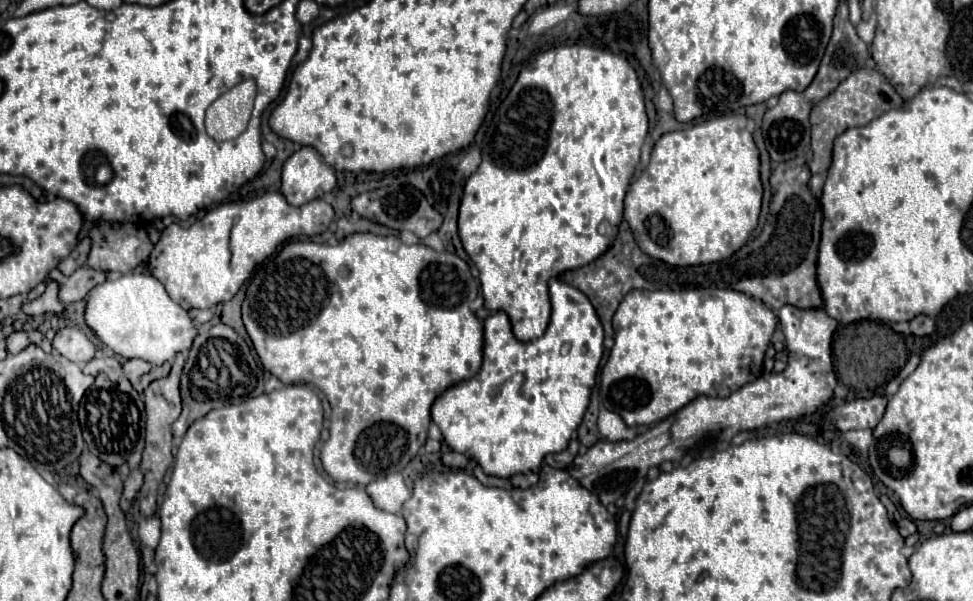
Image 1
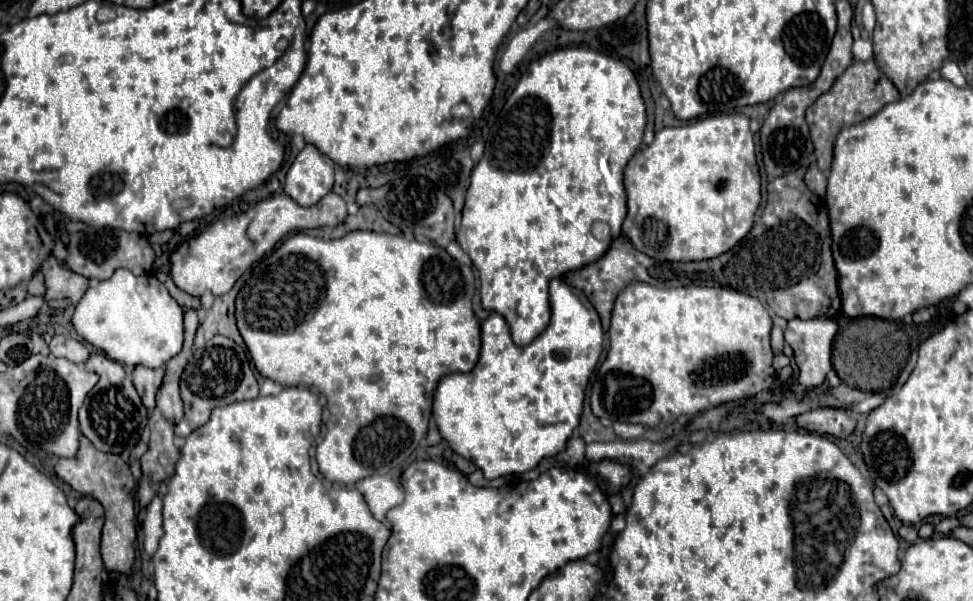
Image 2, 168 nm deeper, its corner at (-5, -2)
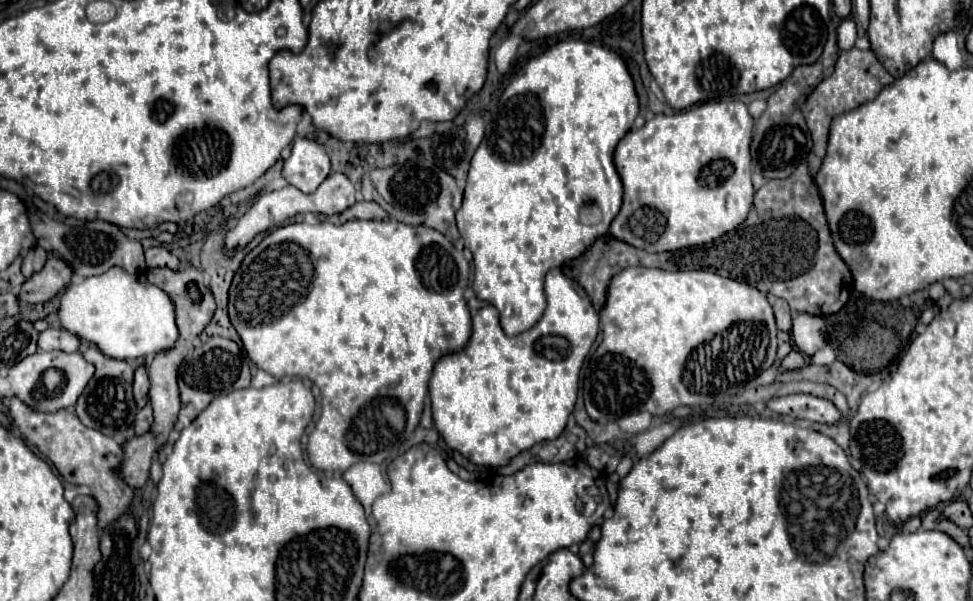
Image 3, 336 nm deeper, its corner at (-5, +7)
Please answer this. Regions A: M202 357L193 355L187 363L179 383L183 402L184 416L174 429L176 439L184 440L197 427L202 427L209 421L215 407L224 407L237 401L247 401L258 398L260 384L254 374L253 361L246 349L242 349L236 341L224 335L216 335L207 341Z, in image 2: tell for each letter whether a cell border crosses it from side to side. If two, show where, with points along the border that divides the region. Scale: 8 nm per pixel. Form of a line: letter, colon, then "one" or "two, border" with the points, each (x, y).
A: one

